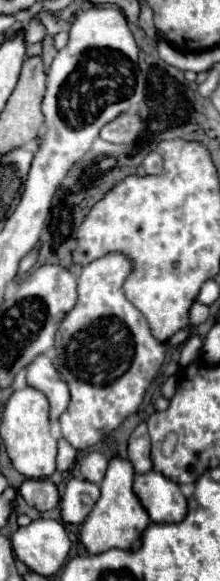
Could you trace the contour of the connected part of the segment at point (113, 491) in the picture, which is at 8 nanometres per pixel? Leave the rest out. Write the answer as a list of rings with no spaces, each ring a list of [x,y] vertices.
[[[128,458],[110,460],[106,476],[100,484],[102,496],[96,502],[96,508],[88,514],[88,520],[84,520],[84,526],[80,532],[80,540],[90,554],[100,554],[110,548],[138,548],[140,546],[140,534],[150,524],[150,516],[132,490],[134,476],[136,472]]]

